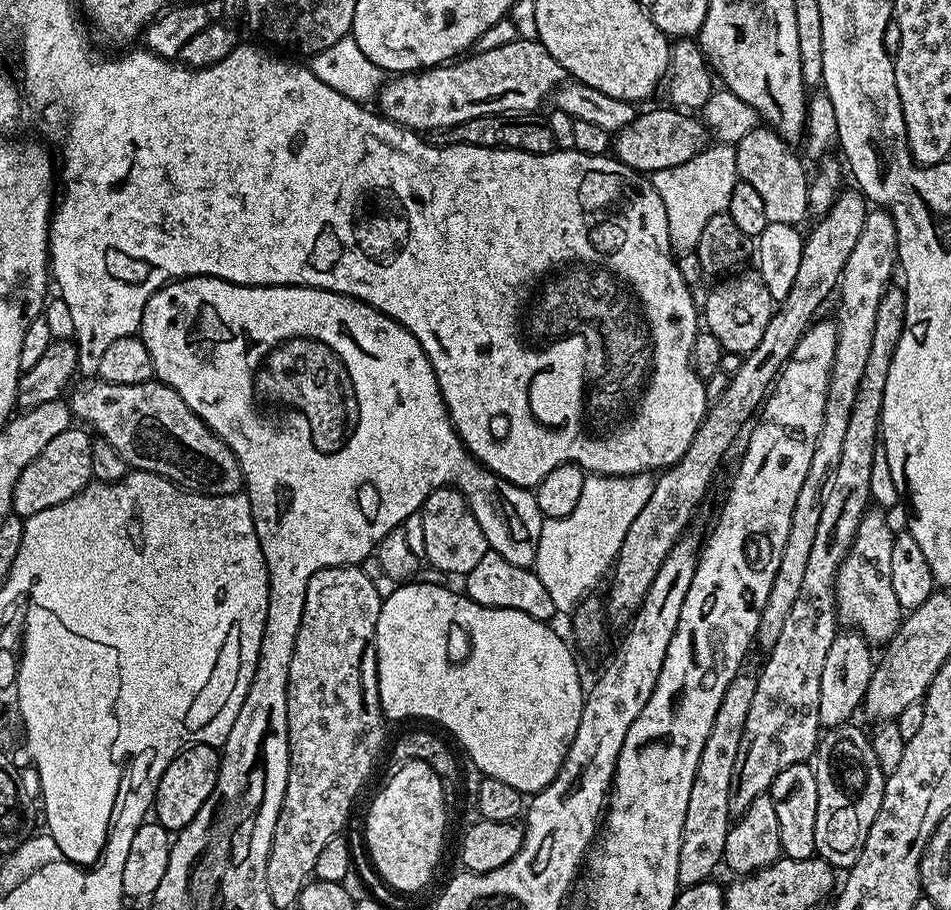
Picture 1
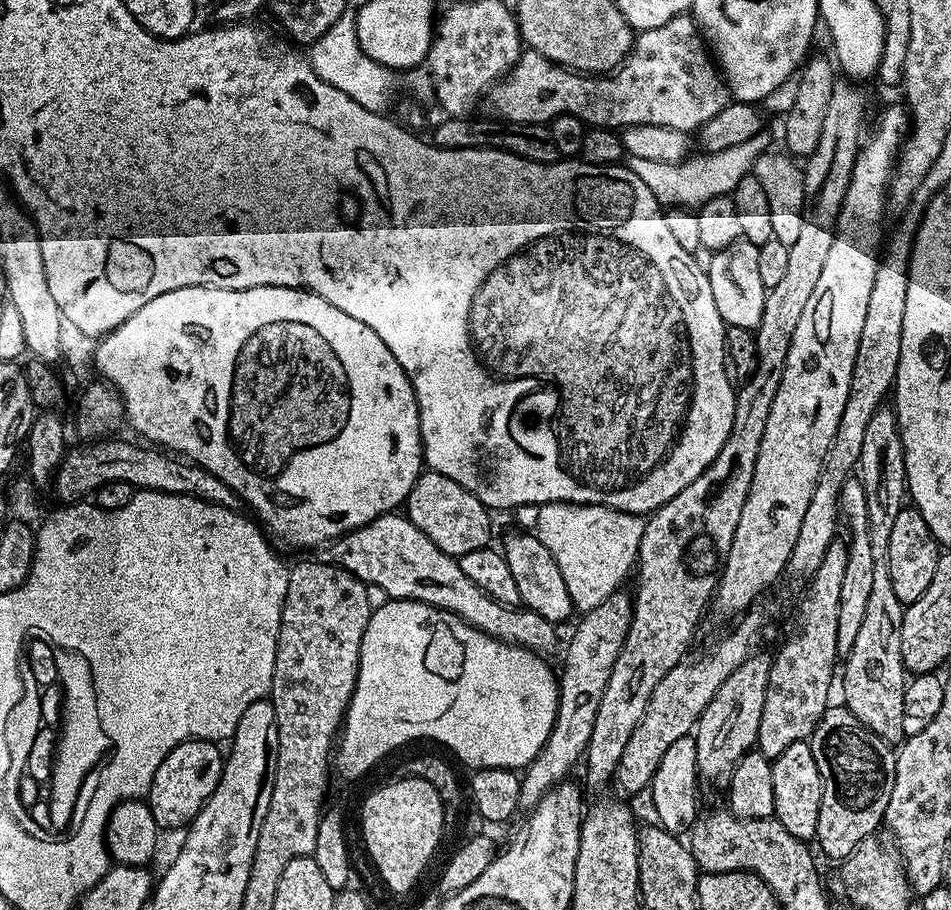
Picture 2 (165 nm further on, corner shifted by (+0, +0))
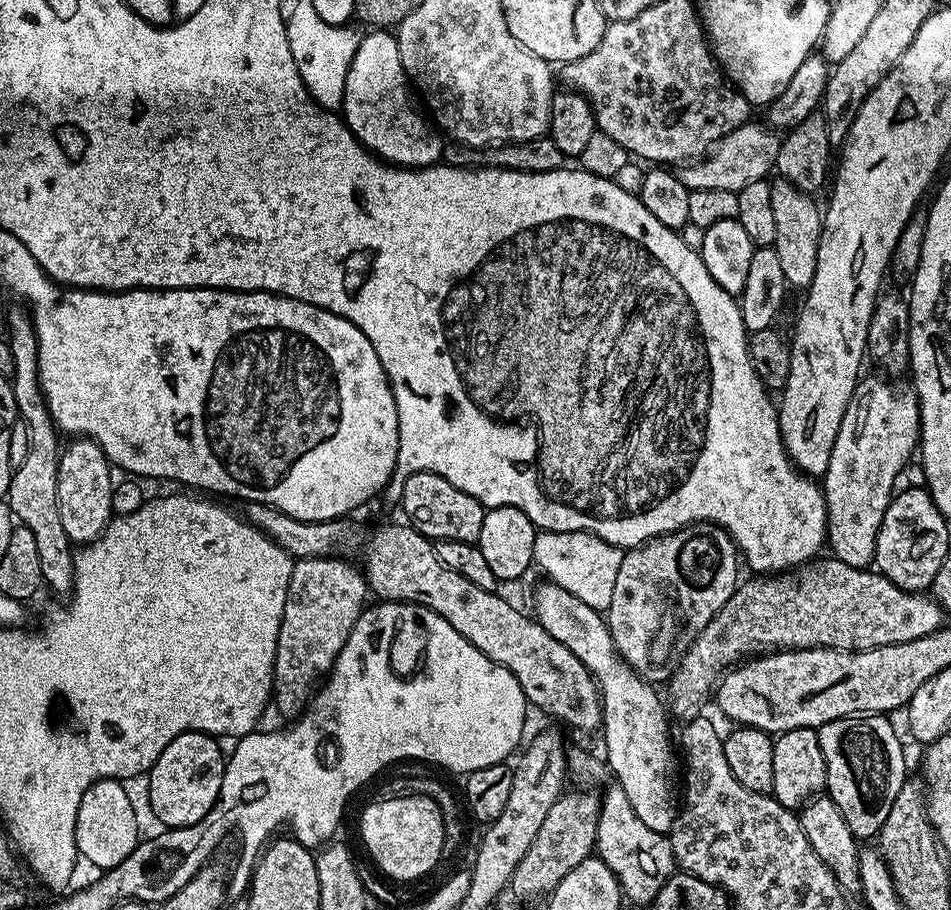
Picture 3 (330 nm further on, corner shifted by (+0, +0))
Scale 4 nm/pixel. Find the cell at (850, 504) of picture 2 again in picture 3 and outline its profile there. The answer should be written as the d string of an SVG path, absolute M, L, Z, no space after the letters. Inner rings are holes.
M880 374L875 375L865 375L856 381L856 389L840 423L838 438L834 438L834 450L830 450L830 466L826 466L822 477L824 501L828 511L827 547L832 547L831 555L835 559L855 568L868 568L875 561L878 530L897 487L896 479L907 466L908 459L911 456L913 459L920 442L920 404L916 400L915 388L907 383L895 388L891 379Z

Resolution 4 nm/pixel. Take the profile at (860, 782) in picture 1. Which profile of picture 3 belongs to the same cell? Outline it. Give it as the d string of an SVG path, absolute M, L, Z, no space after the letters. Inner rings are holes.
M884 714L843 716L818 729L822 758L826 758L827 795L842 810L846 826L858 838L879 833L894 798L898 798L898 790L906 783L908 764L904 761L904 748L895 726L888 720L891 719Z

